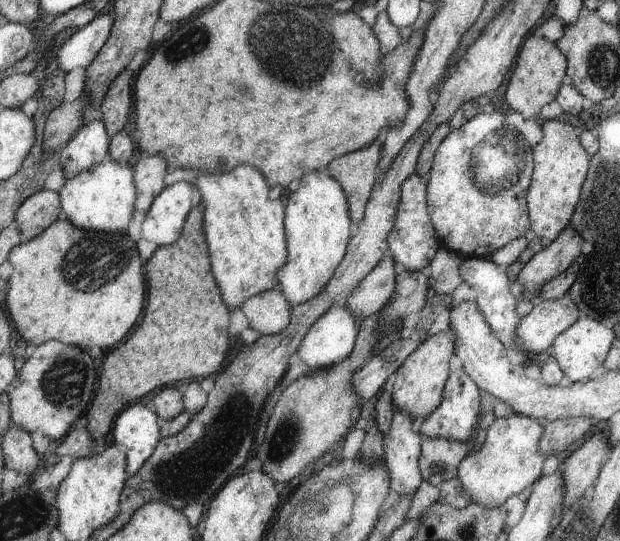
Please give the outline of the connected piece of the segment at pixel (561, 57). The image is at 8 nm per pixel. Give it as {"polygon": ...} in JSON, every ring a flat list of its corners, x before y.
{"polygon":[[528,37,520,48,516,69,513,69,512,78,504,99,510,109,521,113,526,119,537,118,540,109,552,103,559,95,562,79,566,77,566,55,559,46,542,37]]}

